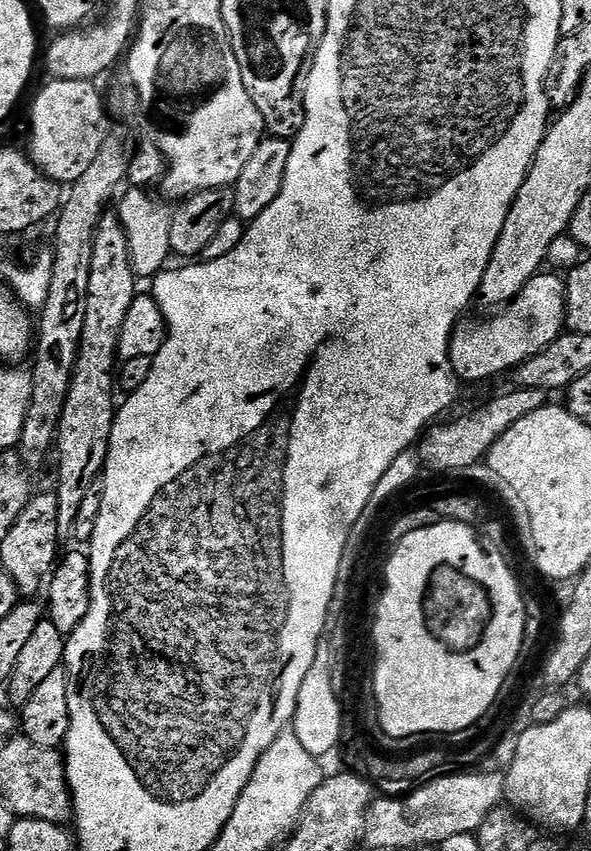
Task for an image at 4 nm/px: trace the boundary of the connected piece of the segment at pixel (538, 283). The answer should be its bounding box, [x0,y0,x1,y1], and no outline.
[448,270,568,384]

